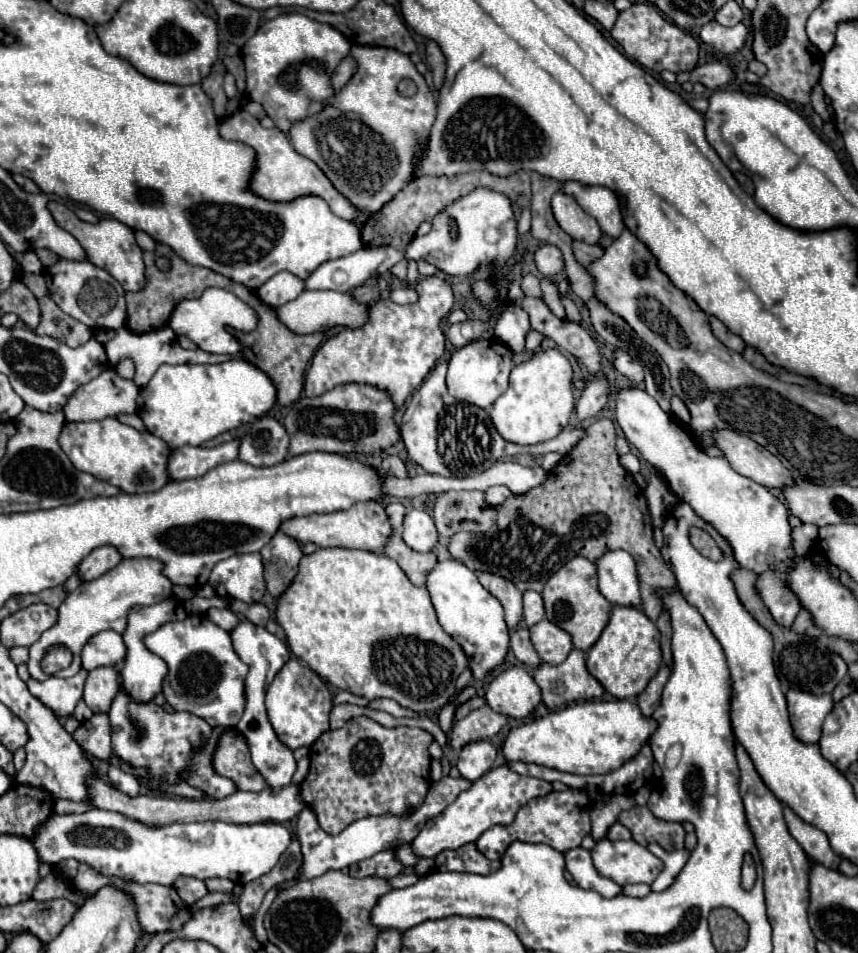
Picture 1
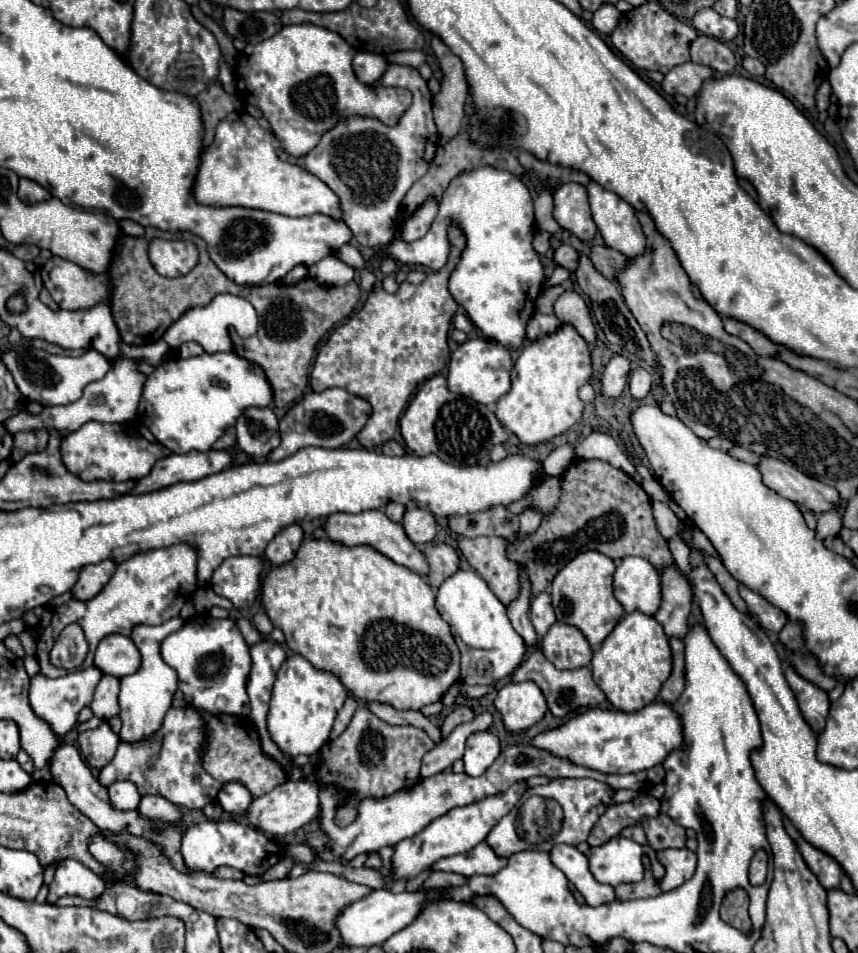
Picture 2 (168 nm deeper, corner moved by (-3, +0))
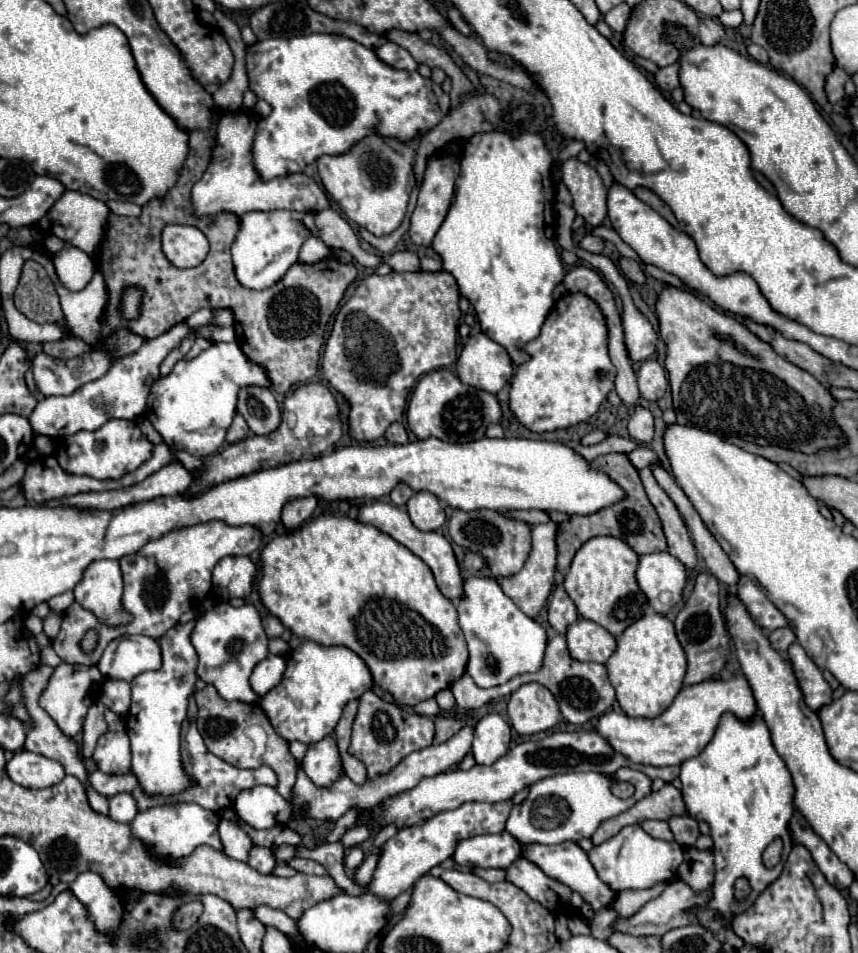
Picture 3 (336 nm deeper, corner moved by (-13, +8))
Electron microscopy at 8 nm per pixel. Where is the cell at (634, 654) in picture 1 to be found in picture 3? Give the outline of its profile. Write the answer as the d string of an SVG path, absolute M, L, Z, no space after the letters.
M644 615L616 641L618 649L608 659L606 669L622 711L628 717L658 717L678 695L686 675L686 655L676 639L672 621L664 615Z

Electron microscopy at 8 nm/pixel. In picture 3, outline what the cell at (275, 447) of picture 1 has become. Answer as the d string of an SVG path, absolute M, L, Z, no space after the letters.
M242 387L236 409L256 435L266 435L280 425L280 407L268 387Z

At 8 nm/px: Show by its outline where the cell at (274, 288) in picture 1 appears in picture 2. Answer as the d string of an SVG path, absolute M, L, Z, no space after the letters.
M298 265L298 267L294 267L294 269L282 279L282 283L284 283L284 285L296 285L296 283L302 281L304 277L308 277L308 269L302 267L302 265Z

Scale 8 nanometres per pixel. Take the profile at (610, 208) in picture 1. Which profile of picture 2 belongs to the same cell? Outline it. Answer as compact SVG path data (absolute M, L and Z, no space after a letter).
M594 181L586 185L586 191L590 199L592 219L596 221L604 243L620 251L624 257L640 255L646 241L632 205Z

